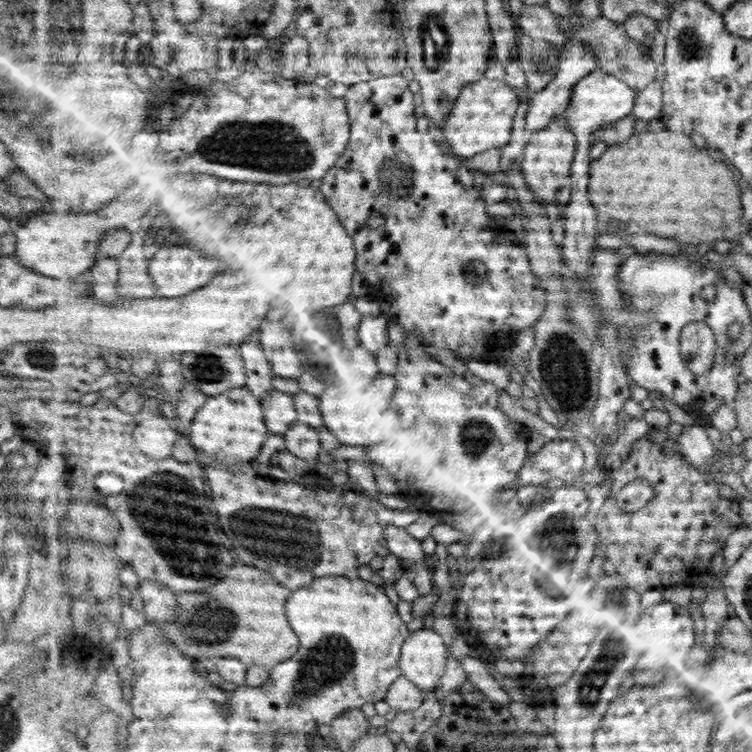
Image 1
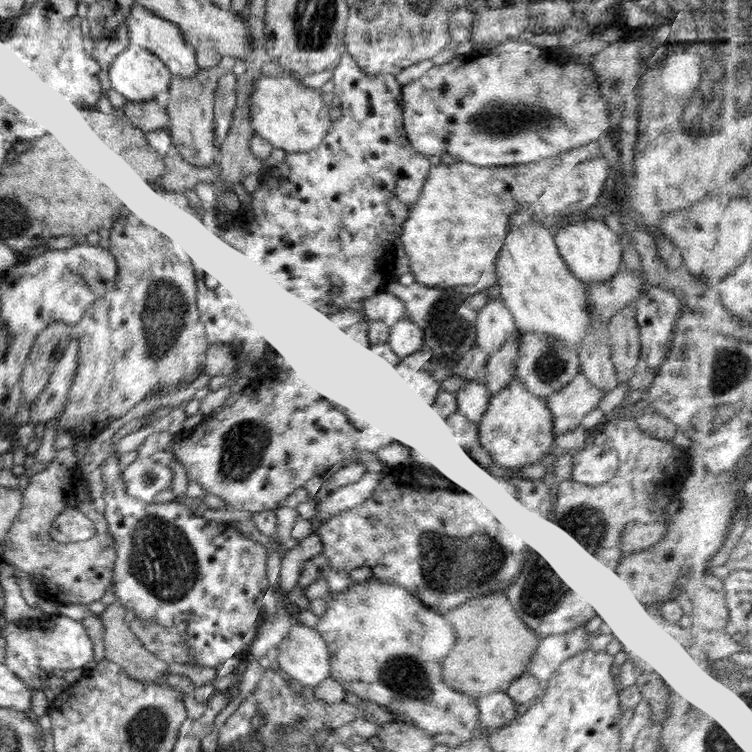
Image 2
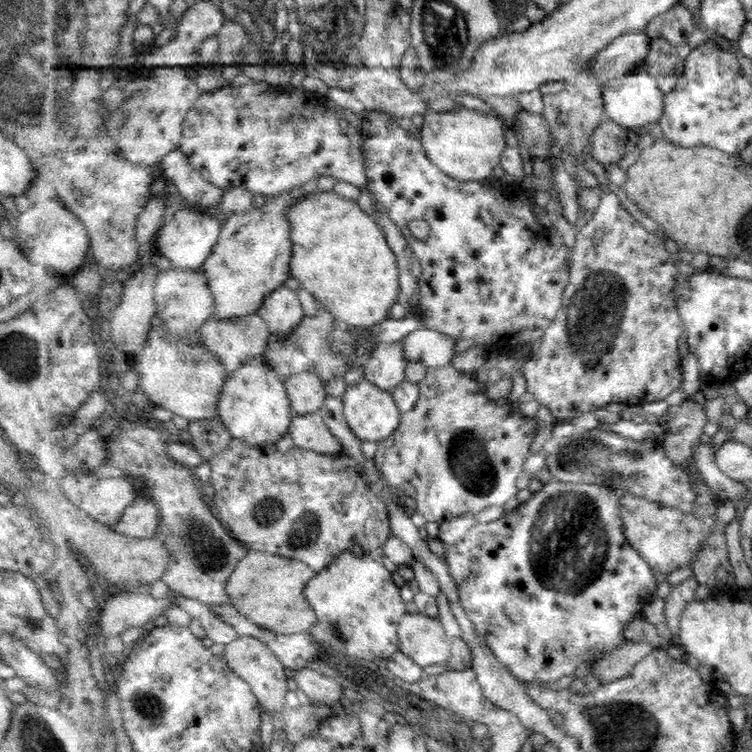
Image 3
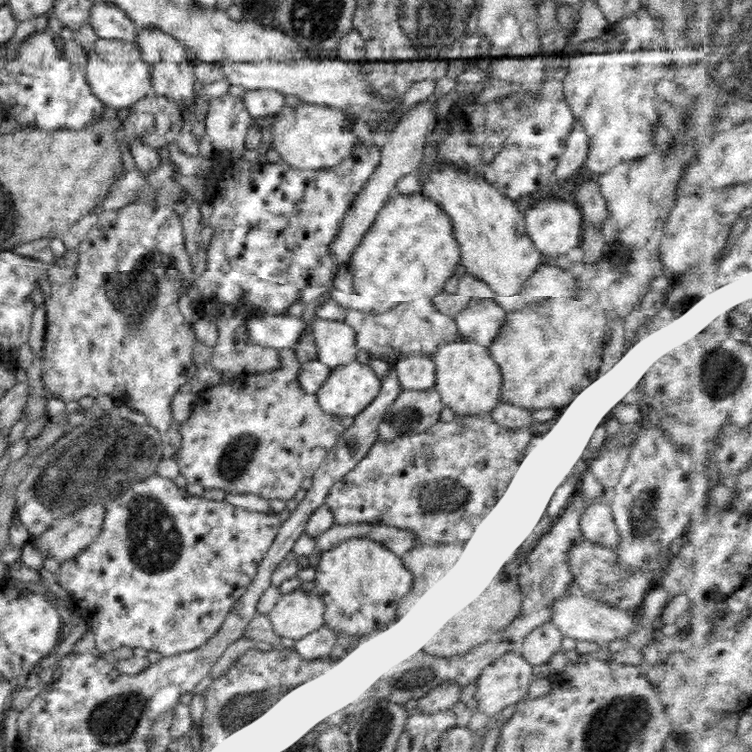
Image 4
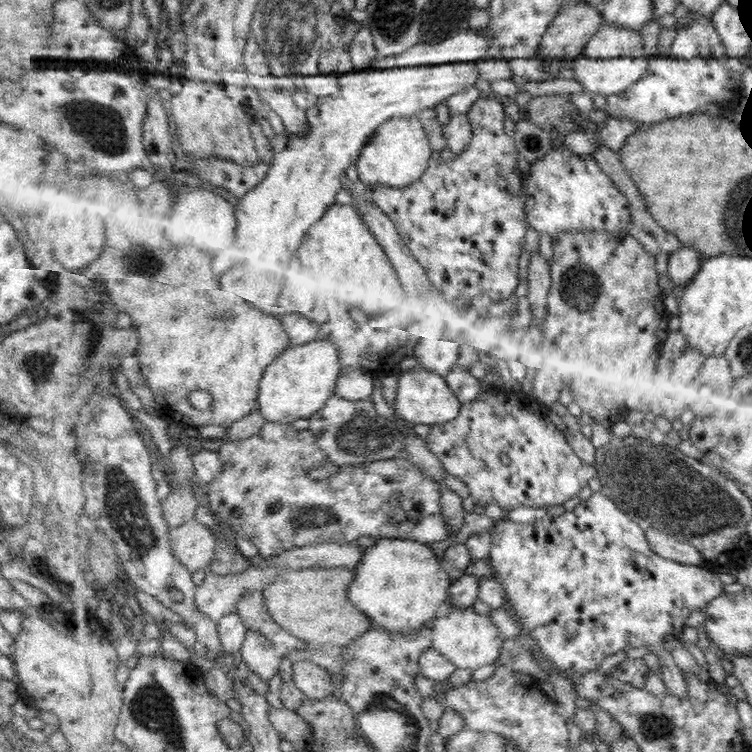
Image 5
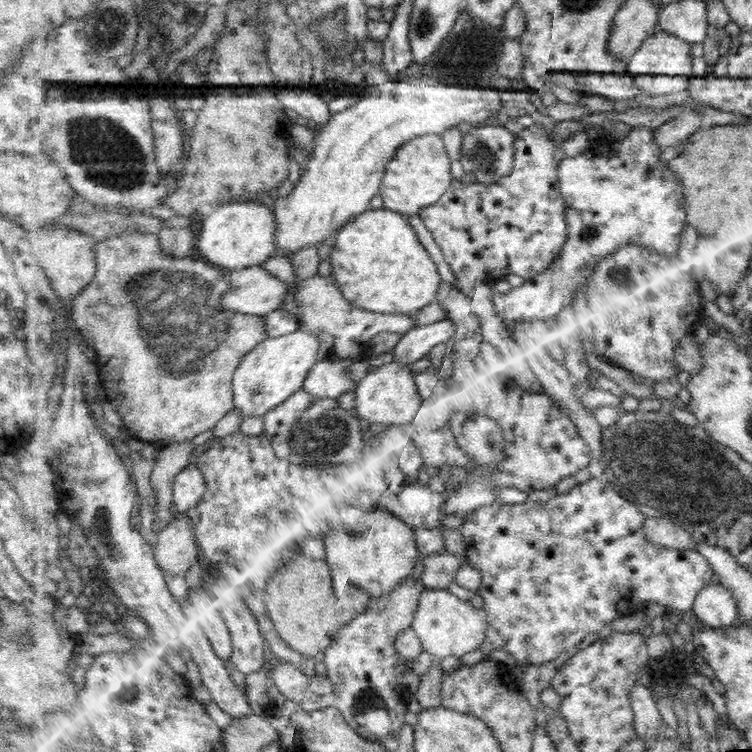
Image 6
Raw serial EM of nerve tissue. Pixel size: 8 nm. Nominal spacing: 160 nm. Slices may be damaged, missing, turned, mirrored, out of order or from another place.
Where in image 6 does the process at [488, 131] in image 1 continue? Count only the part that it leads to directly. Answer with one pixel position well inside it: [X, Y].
[418, 176]

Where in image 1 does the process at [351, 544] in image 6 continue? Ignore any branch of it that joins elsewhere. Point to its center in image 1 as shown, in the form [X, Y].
[195, 748]

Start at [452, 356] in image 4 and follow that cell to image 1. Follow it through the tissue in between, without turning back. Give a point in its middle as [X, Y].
[232, 427]

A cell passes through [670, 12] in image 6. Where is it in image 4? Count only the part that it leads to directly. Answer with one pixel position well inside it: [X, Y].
[106, 22]

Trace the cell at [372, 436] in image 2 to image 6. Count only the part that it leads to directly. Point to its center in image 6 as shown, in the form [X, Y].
[387, 395]

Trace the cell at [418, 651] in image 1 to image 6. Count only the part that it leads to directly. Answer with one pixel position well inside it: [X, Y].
[447, 627]

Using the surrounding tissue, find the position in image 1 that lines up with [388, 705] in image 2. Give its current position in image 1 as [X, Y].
[357, 685]

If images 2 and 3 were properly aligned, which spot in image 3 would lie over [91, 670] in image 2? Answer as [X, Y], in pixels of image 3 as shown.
[682, 662]

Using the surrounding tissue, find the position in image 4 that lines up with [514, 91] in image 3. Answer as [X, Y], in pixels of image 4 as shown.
[244, 77]

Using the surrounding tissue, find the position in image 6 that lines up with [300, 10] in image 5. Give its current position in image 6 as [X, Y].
[331, 18]

